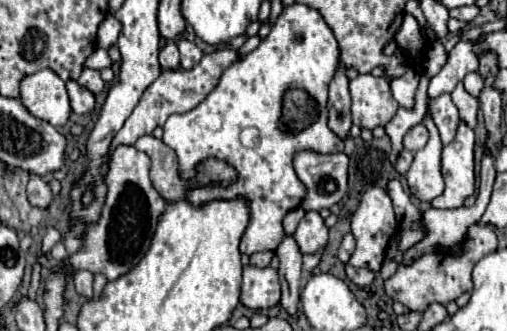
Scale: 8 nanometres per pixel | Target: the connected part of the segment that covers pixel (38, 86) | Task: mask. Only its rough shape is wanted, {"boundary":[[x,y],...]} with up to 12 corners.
{"boundary":[[51,69],[21,81],[21,103],[53,127],[71,113],[65,81]]}

